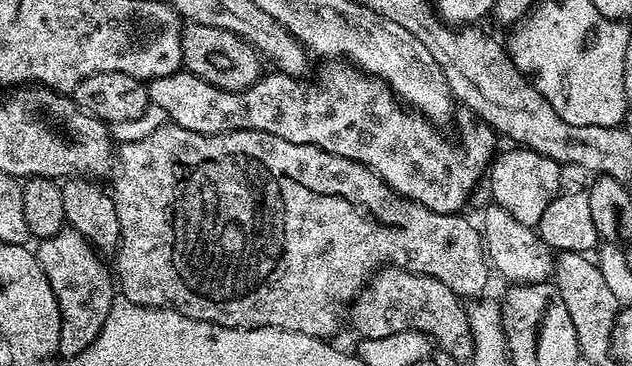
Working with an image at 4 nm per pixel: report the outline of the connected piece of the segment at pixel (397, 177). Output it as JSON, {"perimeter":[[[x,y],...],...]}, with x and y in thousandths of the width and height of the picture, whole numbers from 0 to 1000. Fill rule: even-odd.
{"perimeter":[[[521,161],[513,172],[516,178],[502,199],[502,232],[483,232],[476,243],[475,306],[502,298],[500,276],[508,276],[514,320],[521,320],[521,342],[508,342],[502,363],[483,363],[489,393],[536,426],[552,418],[549,437],[562,440],[566,454],[578,451],[636,538],[661,549],[682,577],[723,582],[734,574],[729,568],[742,525],[759,484],[763,492],[782,426],[782,355],[753,328],[739,333],[729,352],[736,418],[728,418],[707,377],[690,363],[691,352],[666,309],[639,309],[633,284],[622,287],[625,257],[609,221],[540,161]]]}

